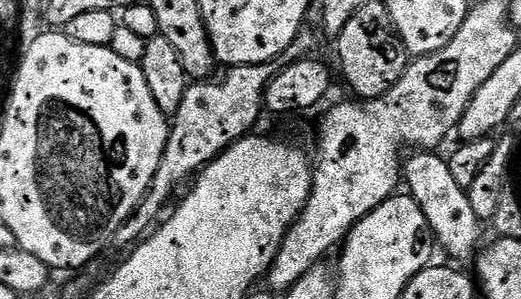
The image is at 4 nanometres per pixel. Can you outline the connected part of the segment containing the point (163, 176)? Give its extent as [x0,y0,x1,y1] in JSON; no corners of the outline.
[115,30,312,245]

